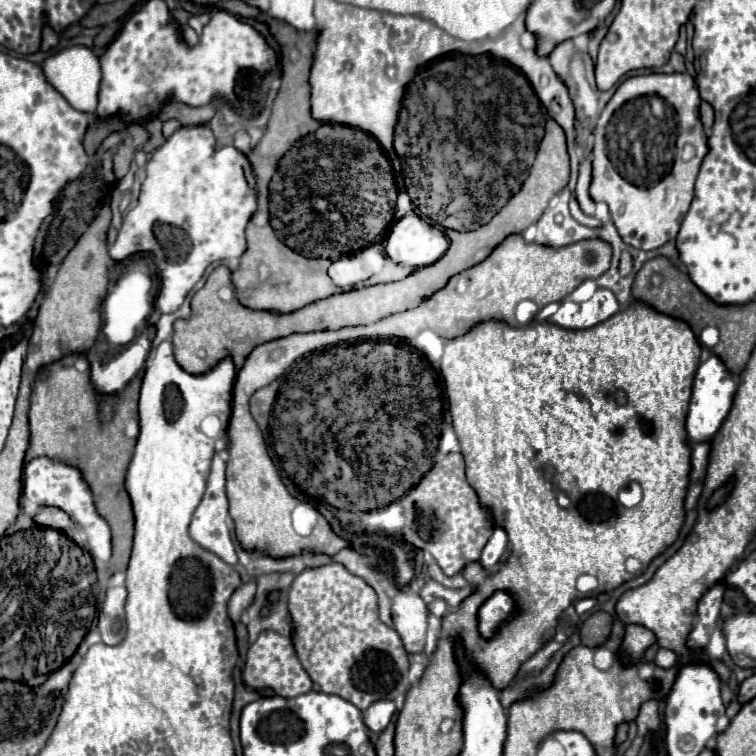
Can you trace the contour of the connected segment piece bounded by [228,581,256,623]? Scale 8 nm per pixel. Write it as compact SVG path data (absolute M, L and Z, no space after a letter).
M252 581L234 591L234 595L230 597L230 603L228 603L228 613L234 623L238 623L240 615L252 605L254 595L256 595L256 583L252 583Z

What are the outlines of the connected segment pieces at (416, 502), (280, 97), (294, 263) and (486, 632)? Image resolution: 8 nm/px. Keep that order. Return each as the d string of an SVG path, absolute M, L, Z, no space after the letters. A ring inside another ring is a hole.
M448 453L422 477L422 481L402 497L408 501L404 509L406 525L402 541L418 551L428 551L444 575L460 573L468 563L480 559L480 553L494 531L494 517L488 507L480 505L476 491L464 475L464 459L460 453Z
M226 1L222 3L222 9L232 13L232 15L240 15L244 19L256 19L256 21L266 21L270 33L274 35L274 39L280 45L280 65L282 65L282 85L280 85L280 93L276 95L274 103L272 103L272 115L268 119L266 125L266 133L260 139L260 143L248 153L248 161L254 169L256 179L270 179L274 175L276 169L276 161L290 149L290 145L298 139L302 139L308 133L314 133L322 123L312 119L310 115L310 85L308 85L308 73L310 73L310 65L312 65L312 51L314 51L314 39L316 39L316 31L310 33L300 33L296 29L292 29L290 25L276 21L276 19L268 19L264 13L258 13L258 9L248 7L242 1Z
M256 185L256 187L258 187L258 209L246 227L248 249L240 257L238 269L232 273L232 283L236 287L236 297L240 299L240 303L248 309L258 309L258 311L292 313L314 301L342 293L342 289L338 289L326 273L330 261L306 259L288 247L278 249L278 237L270 227L270 215L268 215L268 193L266 193L268 185ZM260 267L266 267L268 271L266 279L260 279Z
M498 591L488 601L484 601L478 613L482 637L490 639L512 611L514 611L514 599L504 591Z

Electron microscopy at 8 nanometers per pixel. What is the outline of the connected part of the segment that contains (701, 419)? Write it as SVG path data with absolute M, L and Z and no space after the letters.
M712 355L706 363L702 363L698 367L694 385L692 385L690 411L686 417L686 433L688 433L690 443L704 443L704 441L712 439L712 435L720 429L722 421L726 419L726 415L730 411L734 393L736 393L736 381L732 379L732 375L728 373L728 369L724 367L724 363L718 357Z

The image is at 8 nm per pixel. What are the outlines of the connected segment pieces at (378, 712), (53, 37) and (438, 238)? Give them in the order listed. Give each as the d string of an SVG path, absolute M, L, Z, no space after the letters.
M374 701L374 705L370 705L362 713L364 715L364 723L372 733L382 733L386 729L386 725L390 723L394 711L396 711L394 701Z
M46 25L46 29L42 31L42 51L50 51L50 49L54 49L56 45L58 45L58 41L60 41L60 37L58 37L58 33L54 33L54 29L50 29L50 25Z
M416 213L398 219L384 241L390 261L402 267L428 267L438 261L448 249L448 237L438 227L426 223Z

